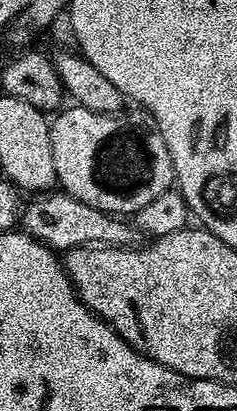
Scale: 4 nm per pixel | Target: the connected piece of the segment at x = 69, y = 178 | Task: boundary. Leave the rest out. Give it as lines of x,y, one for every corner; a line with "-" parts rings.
130,107
121,113
97,113
69,108
63,108
57,114
59,117
50,121
52,159
56,163
58,185
64,192
80,199
80,203
88,203
88,207
96,207
105,213
133,215
152,199
158,199
158,196
172,189
176,178
172,155
168,155
168,143
164,143
164,135
160,135
152,115
145,109

